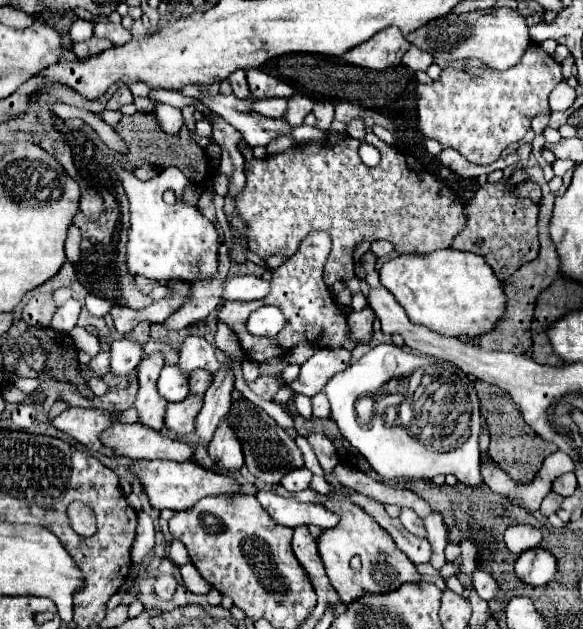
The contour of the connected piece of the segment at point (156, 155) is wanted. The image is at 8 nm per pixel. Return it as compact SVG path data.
M134 114L134 116L124 116L118 124L116 124L116 132L130 144L130 152L124 154L124 158L134 166L142 166L142 164L152 164L152 166L160 166L160 168L168 168L168 166L176 166L180 168L186 178L190 182L200 182L200 186L206 184L208 180L208 160L204 150L192 140L188 128L184 126L184 130L180 134L166 134L162 132L162 128L156 122L156 116L150 114Z

